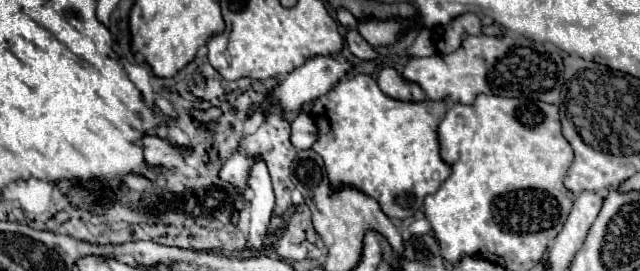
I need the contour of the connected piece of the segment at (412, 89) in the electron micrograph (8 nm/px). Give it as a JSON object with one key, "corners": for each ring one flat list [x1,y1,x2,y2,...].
{"corners":[[384,68,378,76,378,86,380,90,394,98,394,100,404,100,404,102,422,102,426,100,426,94,418,84,406,82,394,68]]}

